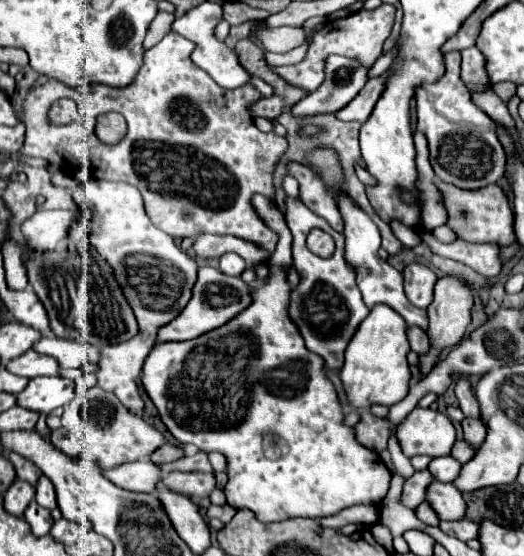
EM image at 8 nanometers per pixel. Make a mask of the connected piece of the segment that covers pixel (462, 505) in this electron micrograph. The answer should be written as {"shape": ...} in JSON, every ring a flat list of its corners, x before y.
{"shape":[[436,481,434,487,430,487,426,501,438,511,438,517,444,521,464,519,466,515,466,501,454,483]]}

